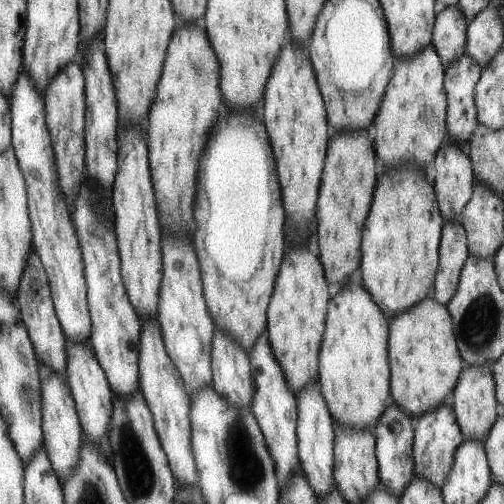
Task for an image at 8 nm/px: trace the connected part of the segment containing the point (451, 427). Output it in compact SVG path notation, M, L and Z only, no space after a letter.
M450 402L440 403L436 408L413 418L412 426L412 460L415 475L441 487L450 470L456 446L464 440L457 420L452 414Z

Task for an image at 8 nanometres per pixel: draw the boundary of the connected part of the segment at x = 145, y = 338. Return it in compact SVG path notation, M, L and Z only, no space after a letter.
M153 315L137 316L140 322L138 333L138 350L136 355L138 390L145 400L157 434L161 449L168 461L176 487L196 484L196 469L192 462L188 428L188 394L183 380L165 351L159 322Z

